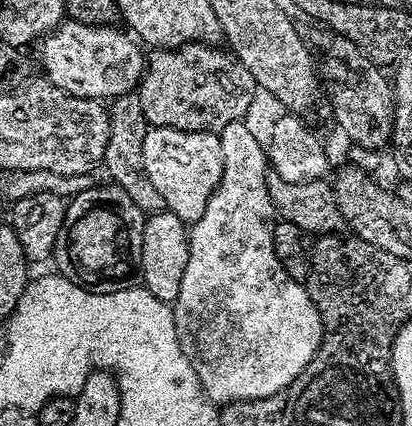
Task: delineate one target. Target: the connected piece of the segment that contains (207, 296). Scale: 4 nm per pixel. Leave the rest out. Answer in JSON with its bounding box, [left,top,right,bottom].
[173,123,323,405]

